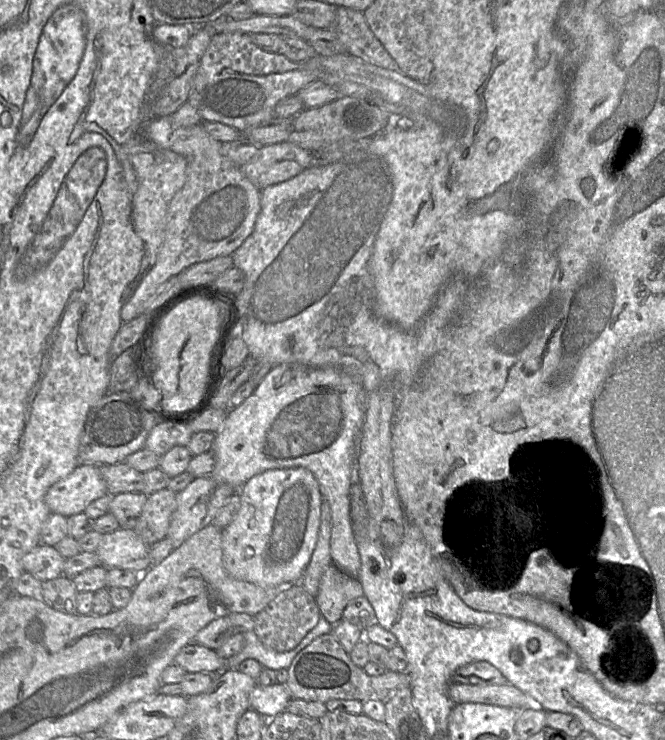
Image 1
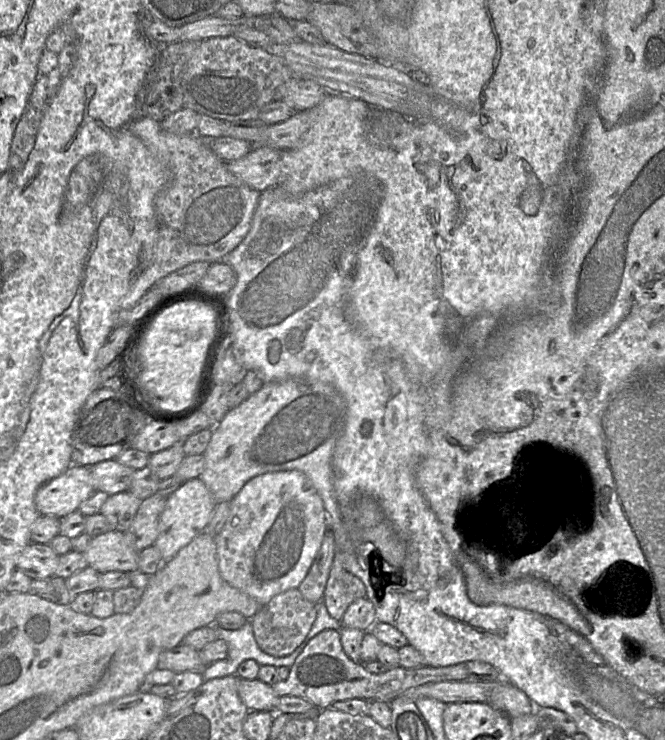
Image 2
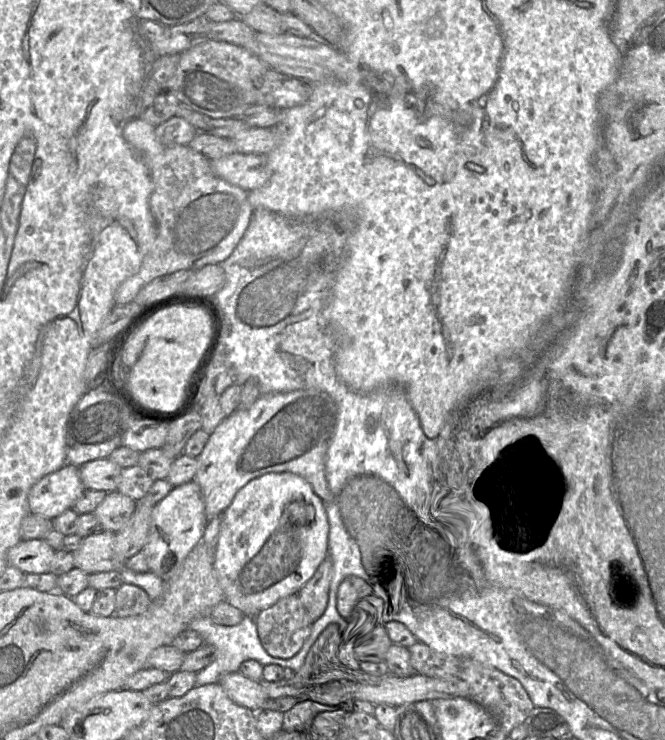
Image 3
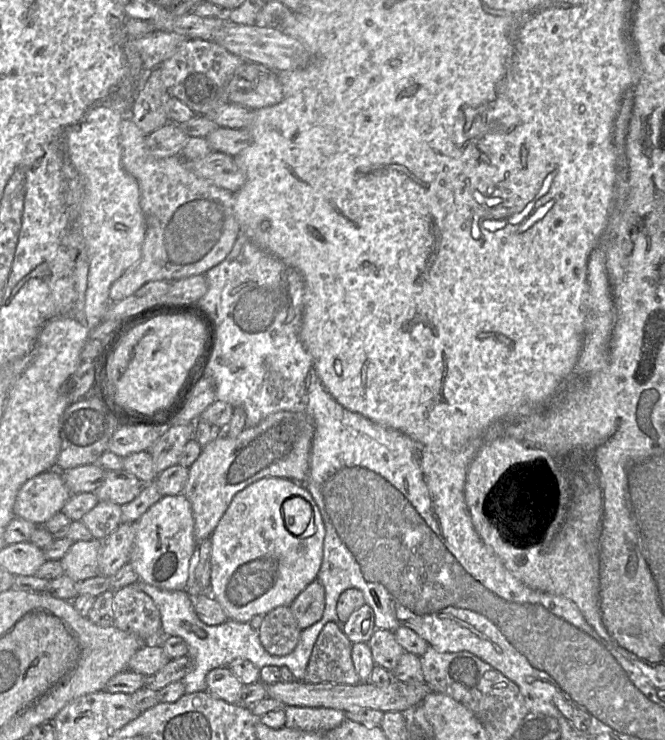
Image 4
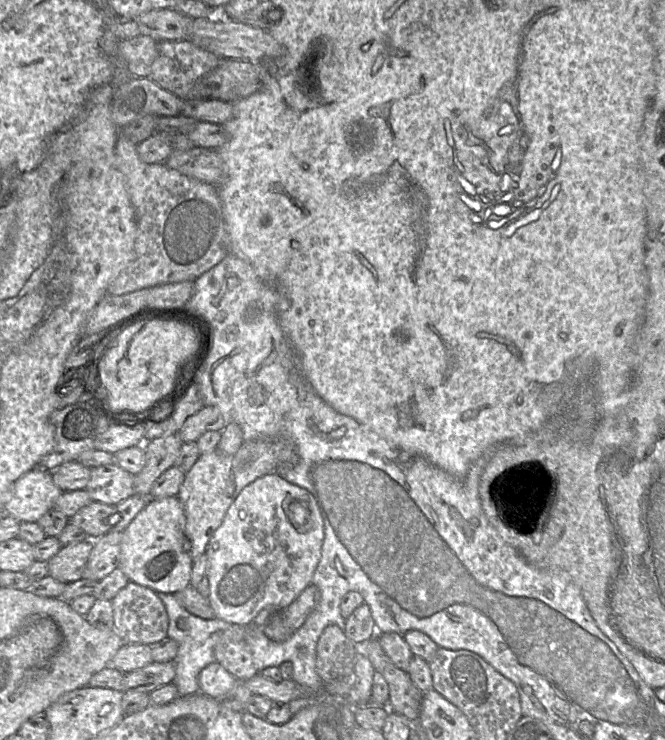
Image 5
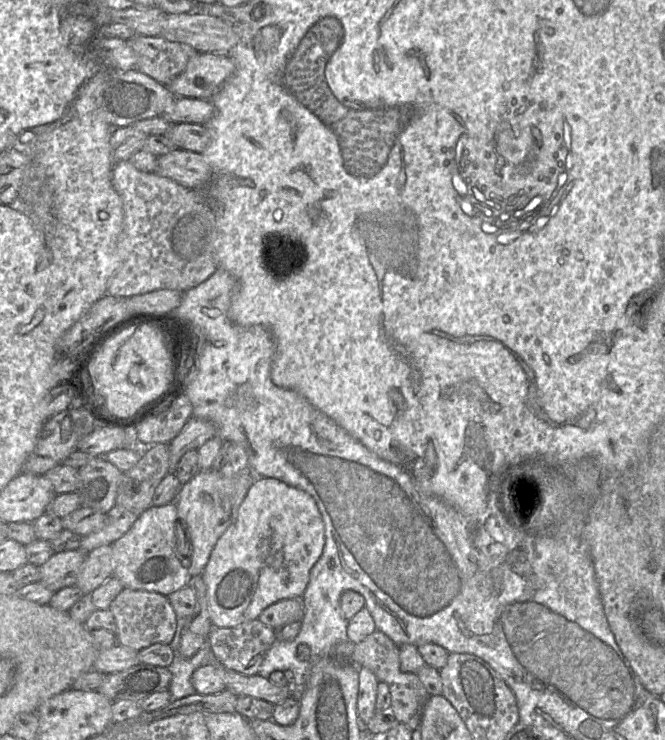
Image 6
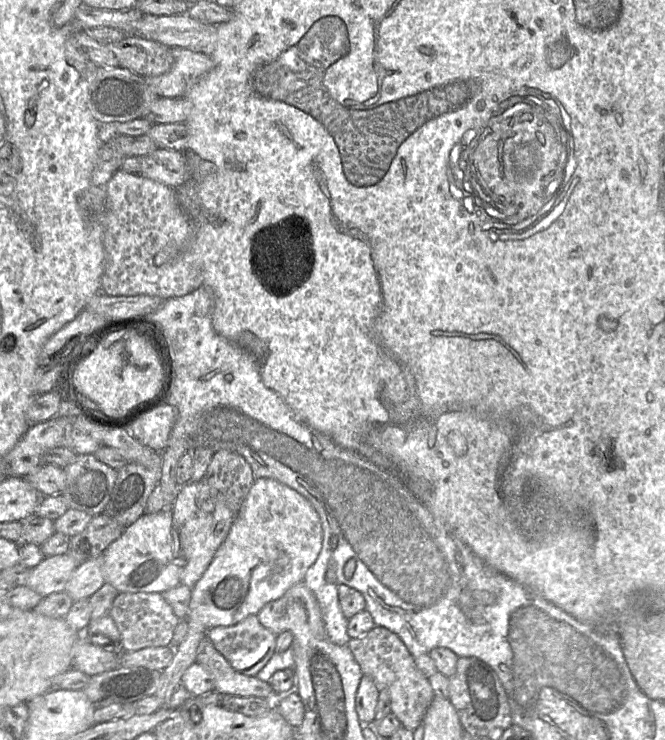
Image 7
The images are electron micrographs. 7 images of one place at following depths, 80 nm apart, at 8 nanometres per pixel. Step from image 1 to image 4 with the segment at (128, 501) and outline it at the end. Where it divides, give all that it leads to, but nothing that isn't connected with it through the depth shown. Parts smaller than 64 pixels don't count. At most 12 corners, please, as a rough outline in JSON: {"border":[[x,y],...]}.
{"border":[[99,501],[80,521],[103,540],[122,523],[121,505]]}

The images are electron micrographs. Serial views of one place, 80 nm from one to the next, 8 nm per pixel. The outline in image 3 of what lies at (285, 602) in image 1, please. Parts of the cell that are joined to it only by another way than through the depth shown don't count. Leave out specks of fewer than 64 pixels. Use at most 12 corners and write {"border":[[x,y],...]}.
{"border":[[298,594],[255,616],[263,648],[297,652],[313,621]]}

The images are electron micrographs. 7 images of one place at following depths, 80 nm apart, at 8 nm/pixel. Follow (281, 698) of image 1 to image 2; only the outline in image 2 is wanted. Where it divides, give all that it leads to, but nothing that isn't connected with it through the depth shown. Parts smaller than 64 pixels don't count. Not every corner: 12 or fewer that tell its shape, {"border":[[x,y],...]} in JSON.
{"border":[[239,679],[249,711],[276,712],[279,696],[258,679]]}

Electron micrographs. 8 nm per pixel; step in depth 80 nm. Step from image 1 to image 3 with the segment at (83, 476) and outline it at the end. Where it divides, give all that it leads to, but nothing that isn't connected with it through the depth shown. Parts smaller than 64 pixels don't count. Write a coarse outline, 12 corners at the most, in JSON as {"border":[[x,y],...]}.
{"border":[[66,463],[29,490],[29,514],[50,520],[86,488]]}

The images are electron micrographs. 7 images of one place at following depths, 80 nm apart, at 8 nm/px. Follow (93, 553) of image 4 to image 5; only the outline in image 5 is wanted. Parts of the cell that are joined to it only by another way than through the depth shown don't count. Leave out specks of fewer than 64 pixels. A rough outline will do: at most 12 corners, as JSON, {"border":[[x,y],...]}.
{"border":[[93,540],[62,546],[48,573],[65,584],[82,579]]}

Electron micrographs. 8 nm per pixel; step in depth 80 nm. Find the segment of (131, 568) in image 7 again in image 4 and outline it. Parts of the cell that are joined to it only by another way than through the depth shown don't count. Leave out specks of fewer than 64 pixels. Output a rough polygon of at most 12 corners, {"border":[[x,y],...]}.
{"border":[[162,496],[135,522],[139,580],[183,590],[197,547],[190,502]]}

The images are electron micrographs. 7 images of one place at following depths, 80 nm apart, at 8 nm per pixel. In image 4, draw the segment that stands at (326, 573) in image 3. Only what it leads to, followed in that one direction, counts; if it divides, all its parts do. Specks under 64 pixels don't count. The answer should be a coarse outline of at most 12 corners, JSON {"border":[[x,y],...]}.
{"border":[[316,578],[289,606],[301,630],[324,612],[324,586]]}

